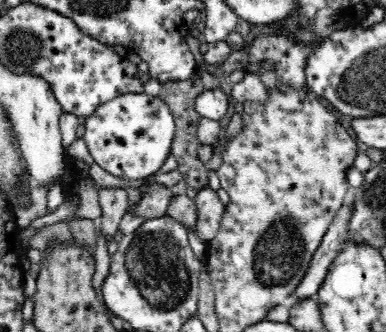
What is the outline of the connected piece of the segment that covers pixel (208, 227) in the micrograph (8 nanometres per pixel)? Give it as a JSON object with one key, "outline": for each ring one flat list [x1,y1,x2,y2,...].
{"outline":[[204,186,197,191,193,201,197,206,197,230,198,237,203,242,212,241,220,228,220,218,224,214,224,203,218,193,209,186]]}

